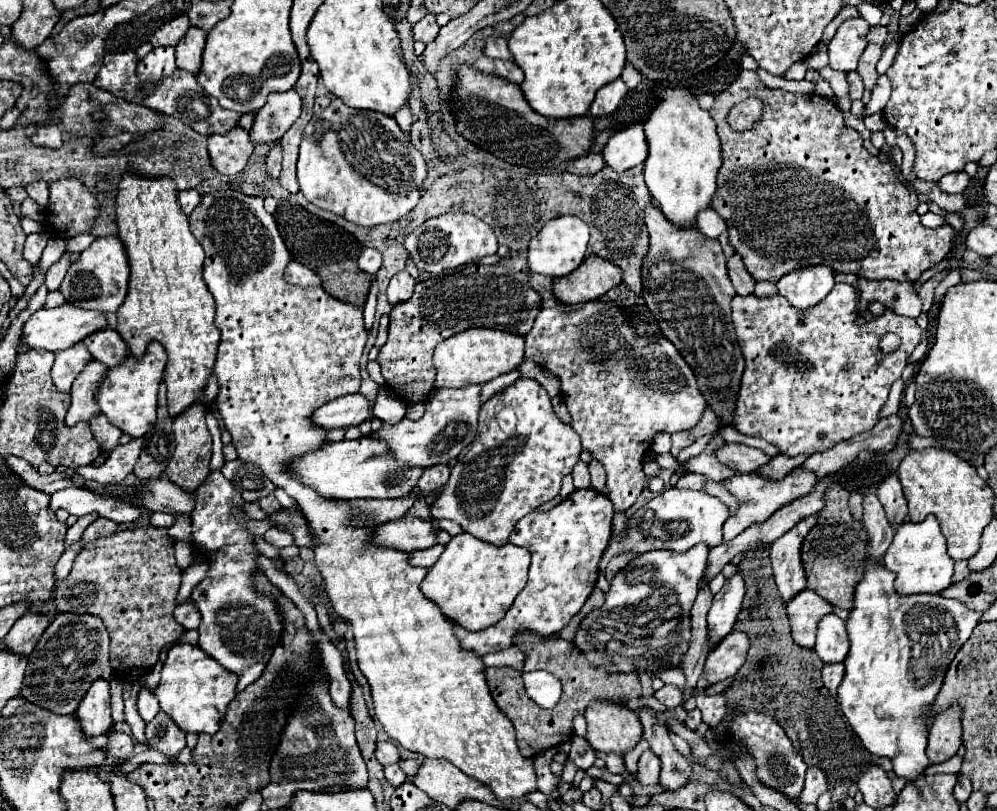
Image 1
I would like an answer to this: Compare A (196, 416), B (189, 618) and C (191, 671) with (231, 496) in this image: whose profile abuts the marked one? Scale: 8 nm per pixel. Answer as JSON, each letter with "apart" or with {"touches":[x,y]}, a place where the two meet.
{"A":{"touches":[203,482]},"B":{"touches":[198,610]},"C":{"touches":[220,665]}}

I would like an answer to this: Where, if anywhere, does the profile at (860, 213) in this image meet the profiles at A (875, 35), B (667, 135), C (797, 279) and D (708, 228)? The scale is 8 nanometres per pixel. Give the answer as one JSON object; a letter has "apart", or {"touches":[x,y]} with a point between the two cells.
{"A":"apart","B":{"touches":[721,155]},"C":{"touches":[805,266]},"D":{"touches":[720,216]}}

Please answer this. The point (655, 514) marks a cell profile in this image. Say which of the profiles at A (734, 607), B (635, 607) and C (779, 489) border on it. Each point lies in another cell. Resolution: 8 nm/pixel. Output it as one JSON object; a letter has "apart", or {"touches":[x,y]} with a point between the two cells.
{"A":"apart","B":{"touches":[673,550]},"C":{"touches":[721,528]}}

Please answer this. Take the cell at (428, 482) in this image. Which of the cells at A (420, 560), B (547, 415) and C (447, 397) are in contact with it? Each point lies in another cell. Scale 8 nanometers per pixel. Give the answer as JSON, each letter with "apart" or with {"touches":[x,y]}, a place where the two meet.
{"A":"apart","B":{"touches":[448,477]},"C":{"touches":[435,464]}}

